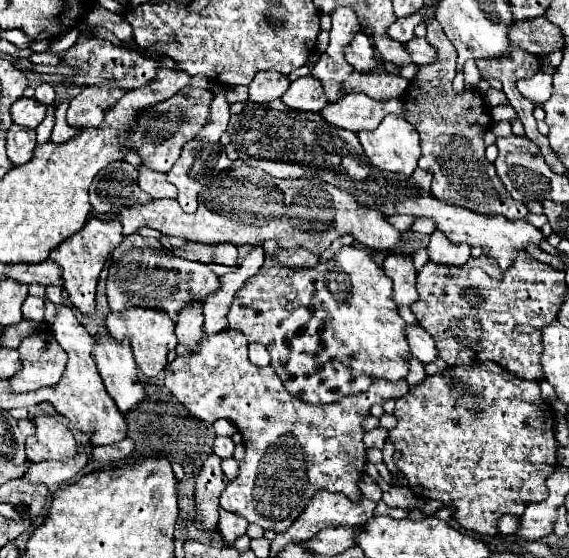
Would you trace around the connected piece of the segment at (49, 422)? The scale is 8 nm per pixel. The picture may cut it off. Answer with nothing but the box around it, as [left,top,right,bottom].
[26,416,76,460]

